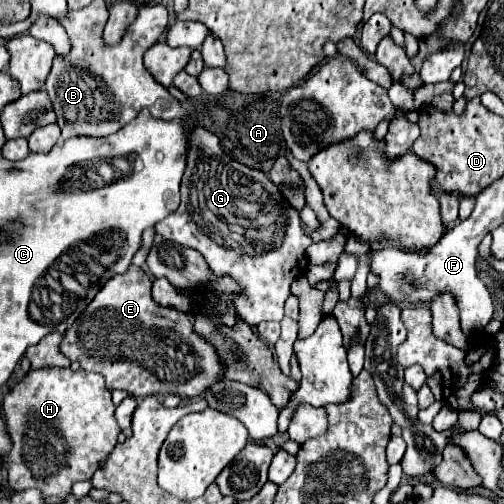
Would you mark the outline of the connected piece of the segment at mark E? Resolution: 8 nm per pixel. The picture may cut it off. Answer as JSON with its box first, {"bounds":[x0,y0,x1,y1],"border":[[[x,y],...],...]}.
{"bounds":[60,265,226,397],"border":[[[130,265],[126,273],[112,277],[100,293],[92,299],[92,303],[84,309],[84,313],[72,323],[64,333],[64,341],[60,343],[60,351],[70,359],[78,361],[84,371],[96,371],[104,375],[106,387],[110,391],[122,389],[132,397],[148,397],[148,395],[180,395],[180,397],[198,397],[208,391],[214,383],[222,381],[226,367],[222,365],[216,349],[204,341],[204,337],[194,333],[194,325],[186,313],[176,309],[158,307],[150,295],[152,281],[148,275]]]}

